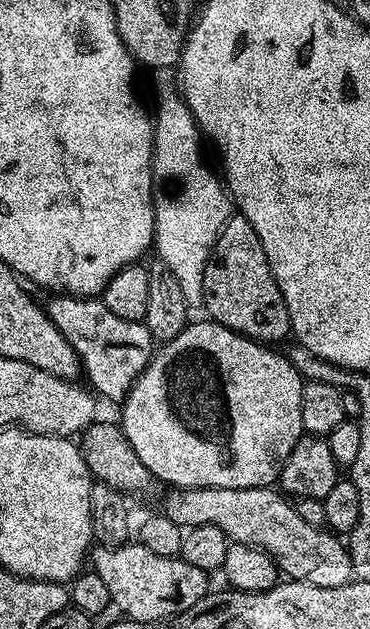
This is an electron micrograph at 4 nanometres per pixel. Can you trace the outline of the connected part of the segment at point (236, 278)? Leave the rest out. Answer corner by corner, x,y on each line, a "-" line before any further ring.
236,213
229,218
218,241
212,246
212,255
204,270
203,310
209,311
212,314
209,316
215,322
264,345
276,345
279,339
289,338
292,326
286,301
278,289
276,279
272,276
272,270
266,261
266,253
262,249
262,241
258,241
258,233
254,233
254,225
250,225
248,218
242,214

